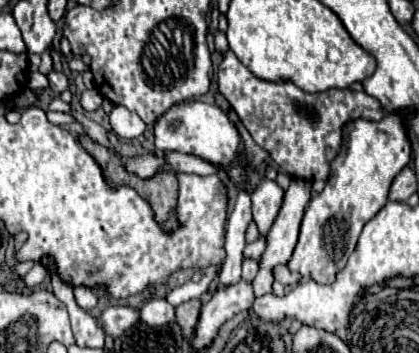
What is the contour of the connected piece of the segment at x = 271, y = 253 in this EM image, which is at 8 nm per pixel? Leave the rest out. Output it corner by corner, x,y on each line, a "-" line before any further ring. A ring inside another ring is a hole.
292,179
288,191
284,193
284,205
282,205
282,209
280,209
280,213
278,213
278,217
276,217
276,221
274,221
274,225
272,225
268,237
266,237
266,249
264,249
264,253
260,257
260,263
258,263
260,269
258,269
256,279
252,281
254,297
262,297
262,295
270,293
272,283
274,283
274,267
278,263
286,265
292,259
292,251
298,243
298,233
300,233
300,223
302,223
302,217
304,217
304,207
310,201
310,191
312,191
312,185
308,181

